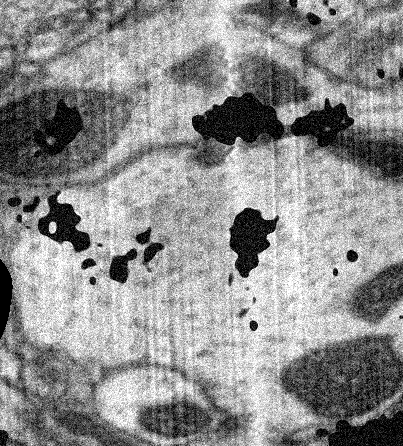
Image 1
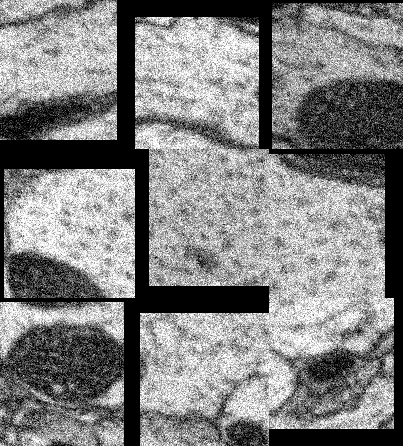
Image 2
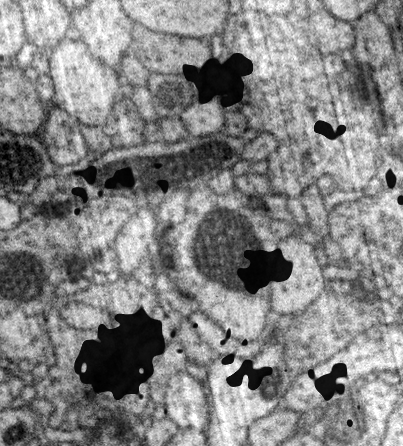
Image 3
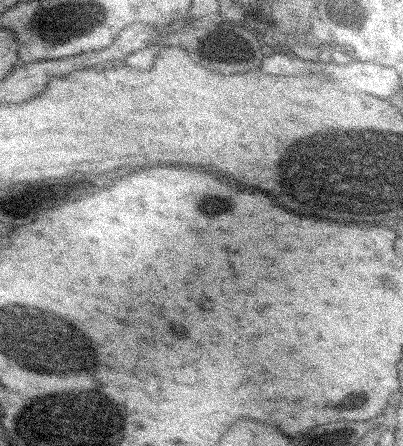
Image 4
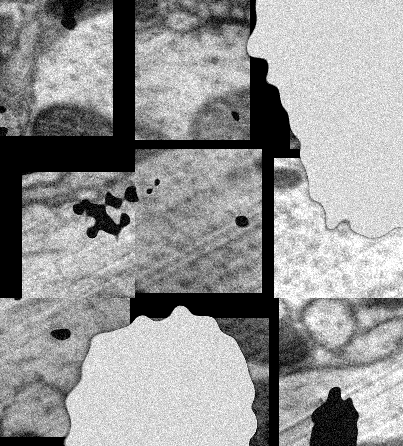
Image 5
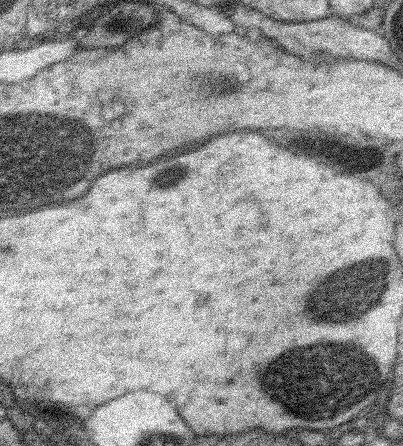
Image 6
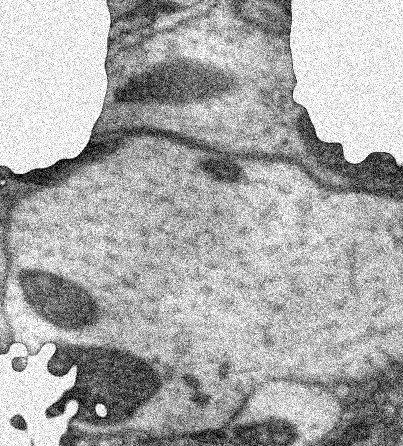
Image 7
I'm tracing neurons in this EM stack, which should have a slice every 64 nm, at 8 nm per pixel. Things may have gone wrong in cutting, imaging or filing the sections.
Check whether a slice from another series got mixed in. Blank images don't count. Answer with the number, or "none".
3

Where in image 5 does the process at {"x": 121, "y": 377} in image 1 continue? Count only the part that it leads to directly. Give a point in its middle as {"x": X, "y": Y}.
{"x": 41, "y": 417}

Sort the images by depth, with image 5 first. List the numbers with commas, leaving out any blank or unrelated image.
5, 4, 2, 6, 7, 1

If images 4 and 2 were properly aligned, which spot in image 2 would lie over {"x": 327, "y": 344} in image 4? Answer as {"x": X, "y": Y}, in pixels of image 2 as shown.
{"x": 321, "y": 297}

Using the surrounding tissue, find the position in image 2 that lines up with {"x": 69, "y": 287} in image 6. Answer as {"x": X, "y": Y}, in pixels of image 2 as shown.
{"x": 305, "y": 257}

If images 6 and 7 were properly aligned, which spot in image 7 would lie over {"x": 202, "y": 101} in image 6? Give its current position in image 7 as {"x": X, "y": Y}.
{"x": 192, "y": 98}

